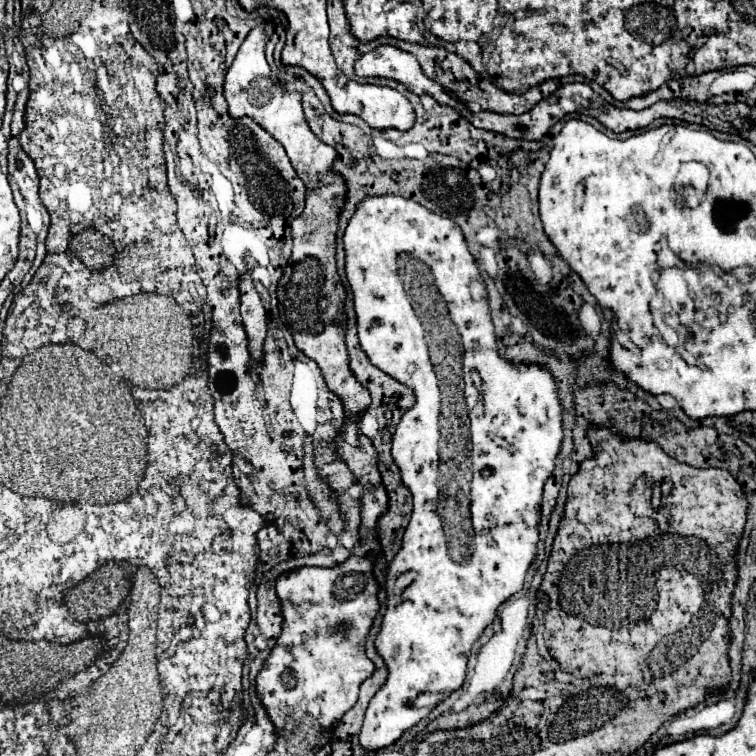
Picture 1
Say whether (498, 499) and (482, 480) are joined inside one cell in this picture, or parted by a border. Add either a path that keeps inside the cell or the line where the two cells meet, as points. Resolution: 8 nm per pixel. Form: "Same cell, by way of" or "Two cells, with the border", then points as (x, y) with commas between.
Same cell, by way of (496, 506)

